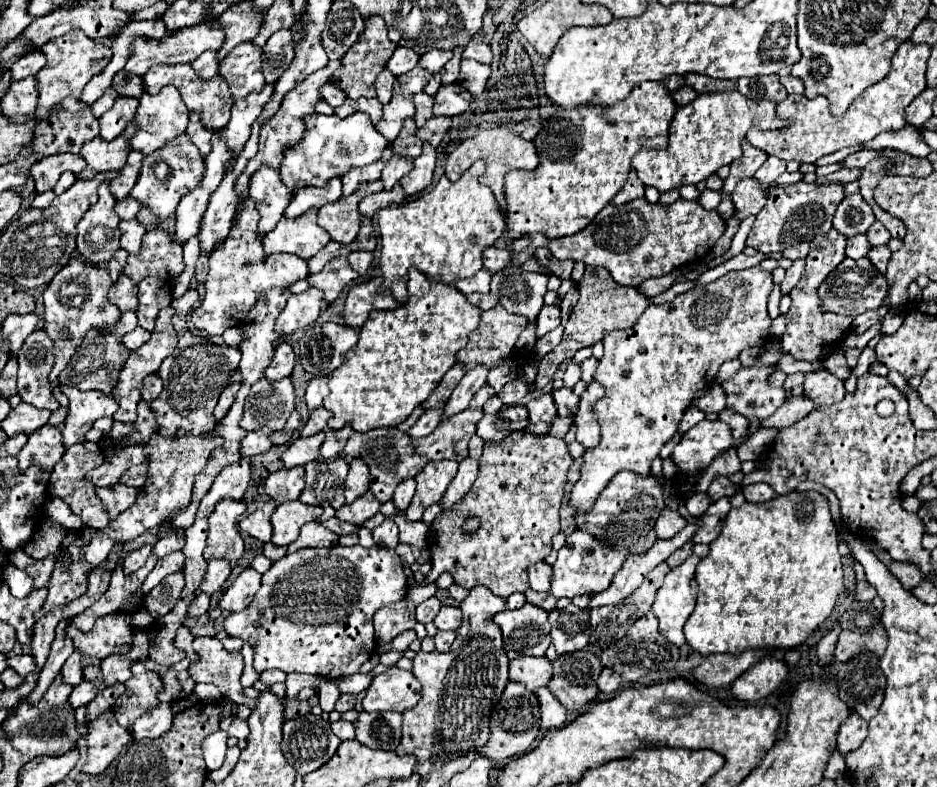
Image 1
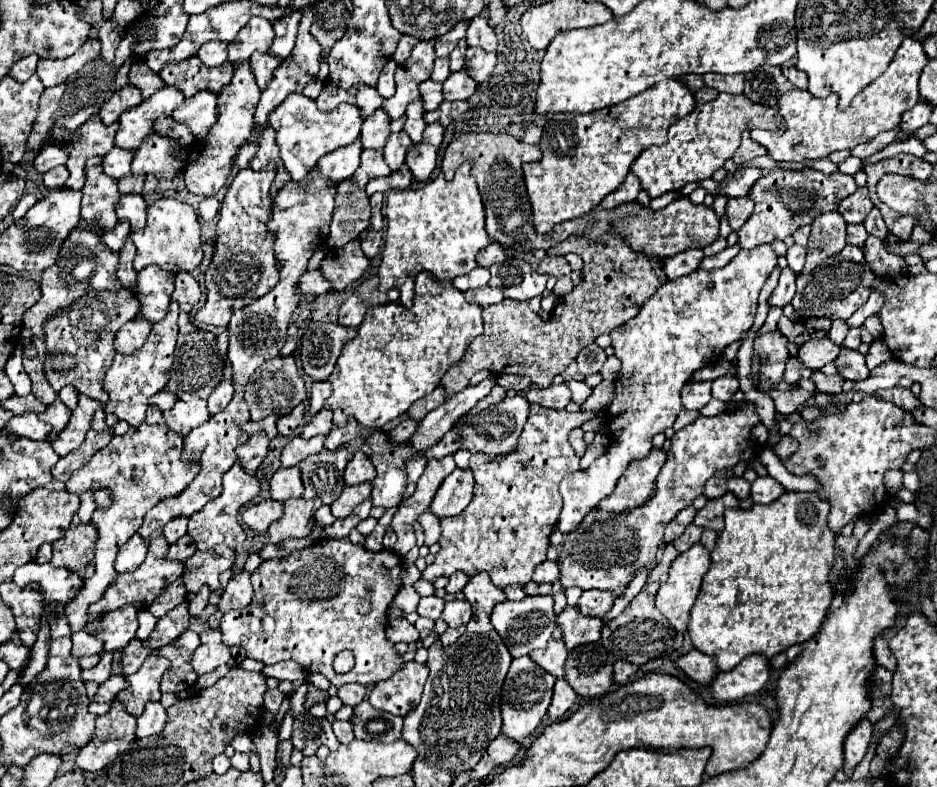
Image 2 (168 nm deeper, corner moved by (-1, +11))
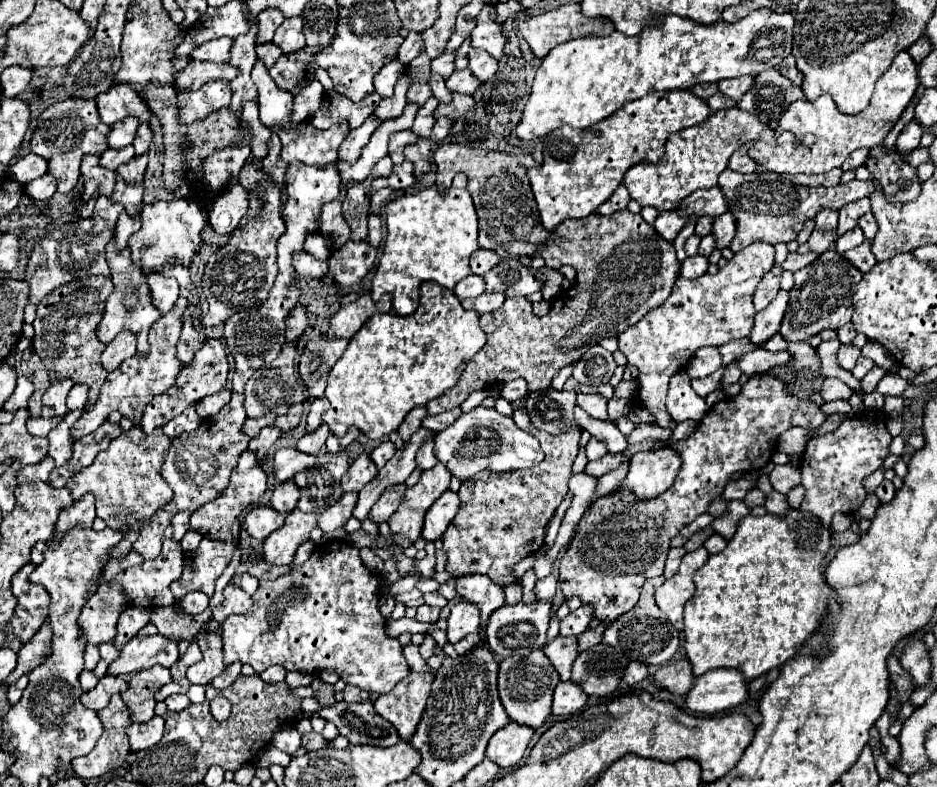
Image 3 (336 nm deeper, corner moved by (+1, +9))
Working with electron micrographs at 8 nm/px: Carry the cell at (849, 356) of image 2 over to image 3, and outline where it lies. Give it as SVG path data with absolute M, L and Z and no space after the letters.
M874 367L874 369L862 379L862 389L864 389L864 393L874 393L878 381L880 381L886 373L888 373L888 371L882 369L882 367Z

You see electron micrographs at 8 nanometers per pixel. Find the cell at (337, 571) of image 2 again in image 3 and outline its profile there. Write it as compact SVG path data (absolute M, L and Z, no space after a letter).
M328 541L318 545L304 565L274 581L260 581L260 587L252 599L254 607L250 613L230 615L220 625L226 665L236 661L248 663L258 675L272 665L282 665L288 671L308 673L334 669L348 685L356 685L378 695L392 691L394 685L408 675L408 663L402 655L402 645L398 639L390 639L384 633L386 621L378 611L380 577L362 563L360 551L346 541Z

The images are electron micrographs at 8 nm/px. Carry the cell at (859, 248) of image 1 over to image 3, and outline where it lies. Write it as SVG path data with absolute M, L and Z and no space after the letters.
M854 227L852 231L848 231L848 233L844 233L838 241L836 241L836 245L838 245L838 253L844 253L844 251L848 251L848 249L854 249L854 247L858 247L858 245L862 245L866 239L864 239L864 233L862 233L862 229L860 227Z

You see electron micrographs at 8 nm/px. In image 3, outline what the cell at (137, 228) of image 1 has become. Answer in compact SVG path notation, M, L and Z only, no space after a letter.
M116 175L116 185L114 185L114 193L112 193L110 199L122 203L124 209L134 215L134 213L138 213L142 209L142 193L144 193L142 183L130 185L122 177Z

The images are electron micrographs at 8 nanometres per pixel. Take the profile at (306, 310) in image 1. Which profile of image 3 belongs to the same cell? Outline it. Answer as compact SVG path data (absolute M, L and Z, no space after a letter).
M302 251L294 253L294 269L302 277L324 277L328 273L328 261L316 259L314 255Z

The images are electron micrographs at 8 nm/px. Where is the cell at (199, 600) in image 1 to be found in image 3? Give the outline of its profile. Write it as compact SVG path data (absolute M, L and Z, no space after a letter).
M190 591L190 593L186 593L186 597L182 597L180 601L178 601L178 605L180 605L180 609L184 611L184 613L188 613L188 615L198 615L198 613L202 613L206 607L208 607L208 597L202 593L202 591Z

